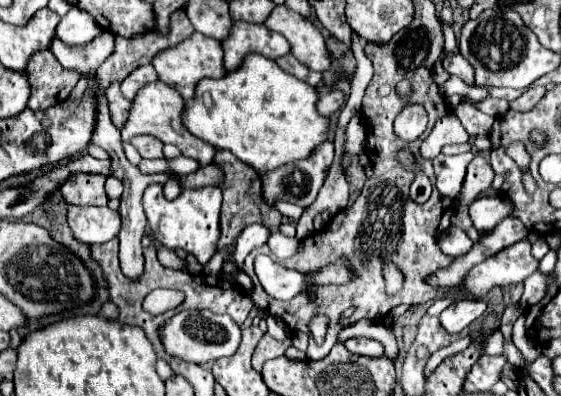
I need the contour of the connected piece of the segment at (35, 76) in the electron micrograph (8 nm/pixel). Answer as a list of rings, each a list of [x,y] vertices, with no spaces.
[[[47,50],[29,60],[27,78],[31,84],[29,108],[43,110],[67,100],[80,77],[76,70],[63,68]]]

